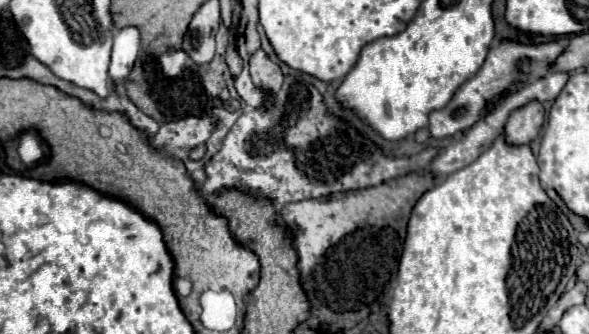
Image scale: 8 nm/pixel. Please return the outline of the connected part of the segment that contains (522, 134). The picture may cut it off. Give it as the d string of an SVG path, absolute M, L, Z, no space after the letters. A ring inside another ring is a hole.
M532 100L530 104L510 112L510 118L506 122L504 134L510 144L530 144L544 122L544 106L538 104L538 100Z

